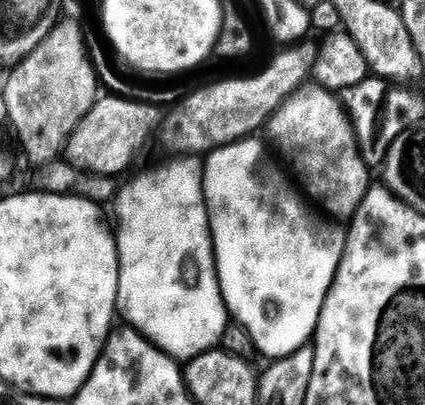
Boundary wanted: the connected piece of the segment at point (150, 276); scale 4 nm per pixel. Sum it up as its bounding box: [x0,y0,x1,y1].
[114,158,229,362]

